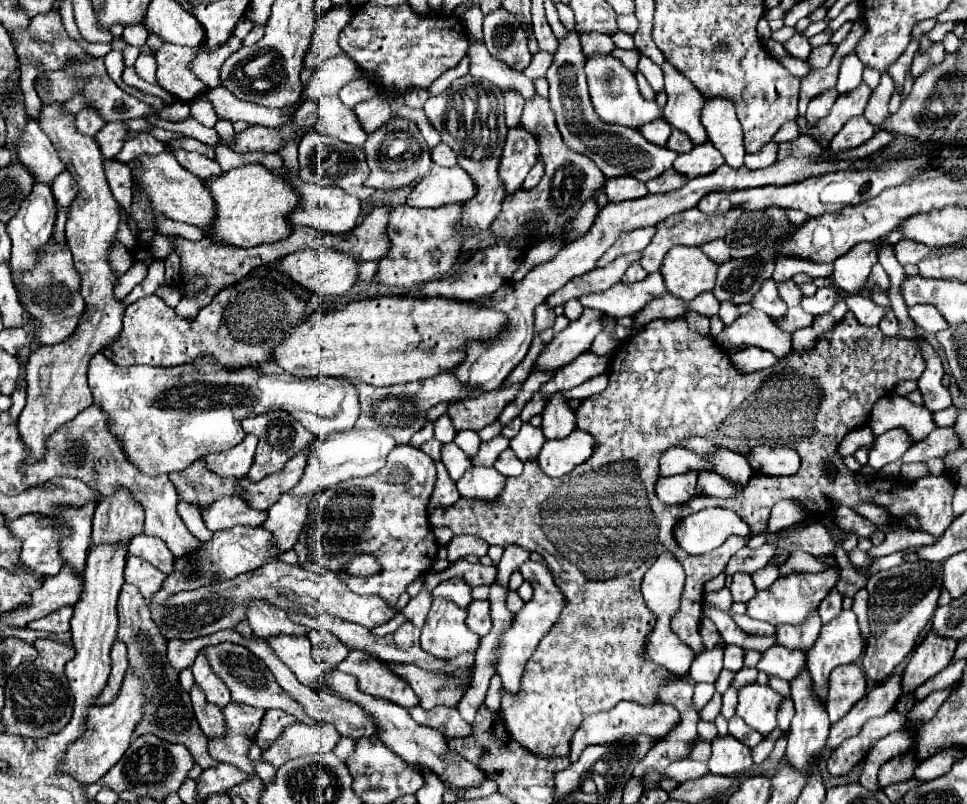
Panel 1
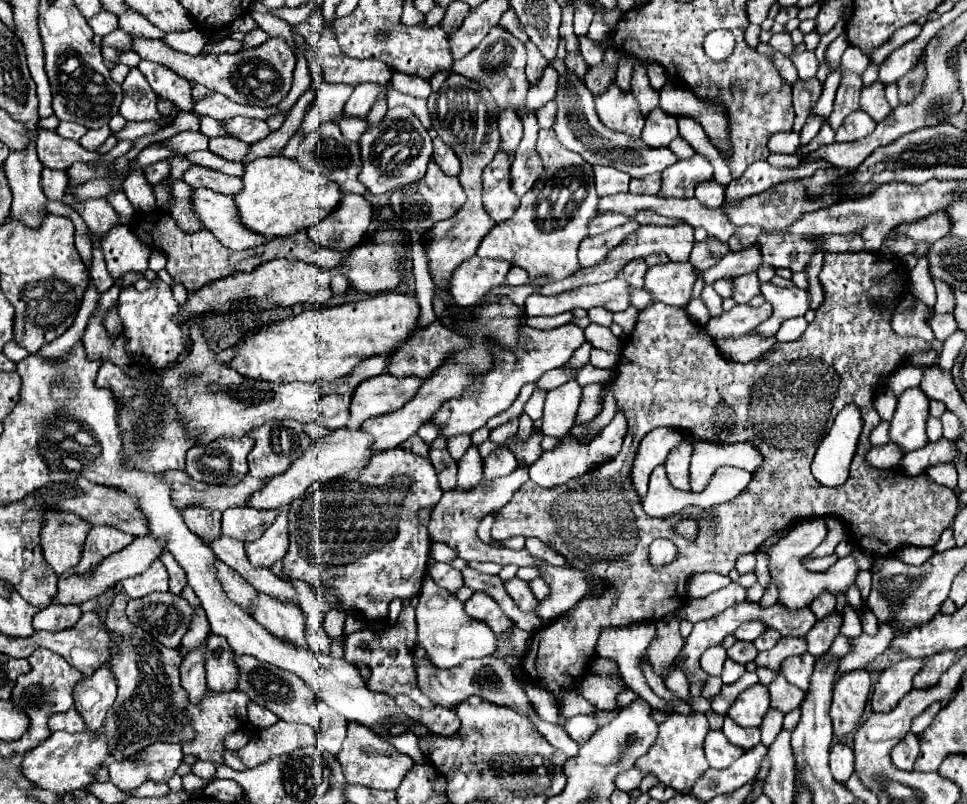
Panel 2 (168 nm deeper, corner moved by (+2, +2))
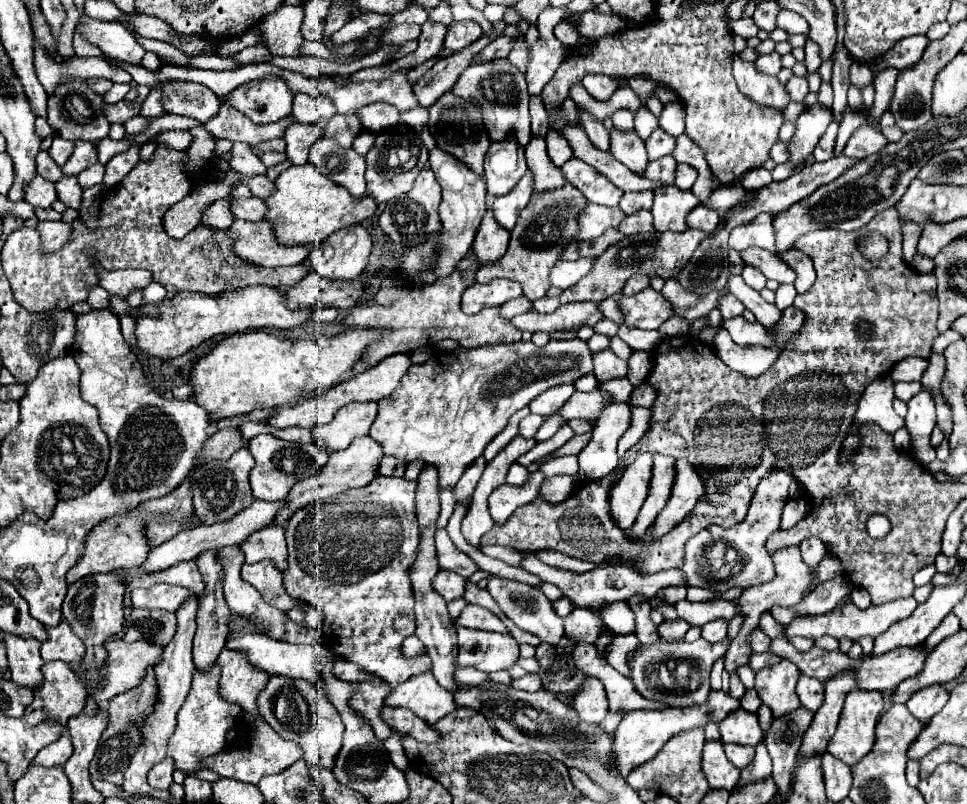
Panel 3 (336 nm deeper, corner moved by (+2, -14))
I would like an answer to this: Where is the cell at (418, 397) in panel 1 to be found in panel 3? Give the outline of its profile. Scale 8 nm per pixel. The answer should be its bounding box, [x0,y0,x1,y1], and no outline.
[311,404,377,452]

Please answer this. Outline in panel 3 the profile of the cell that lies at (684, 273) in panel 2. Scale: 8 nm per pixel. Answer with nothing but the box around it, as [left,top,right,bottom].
[617,288,673,330]

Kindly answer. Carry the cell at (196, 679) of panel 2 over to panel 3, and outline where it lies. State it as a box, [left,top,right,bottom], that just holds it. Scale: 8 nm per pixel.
[193,552,231,670]

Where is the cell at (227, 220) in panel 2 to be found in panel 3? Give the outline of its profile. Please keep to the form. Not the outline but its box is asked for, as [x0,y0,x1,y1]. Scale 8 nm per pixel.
[229,220,315,266]

